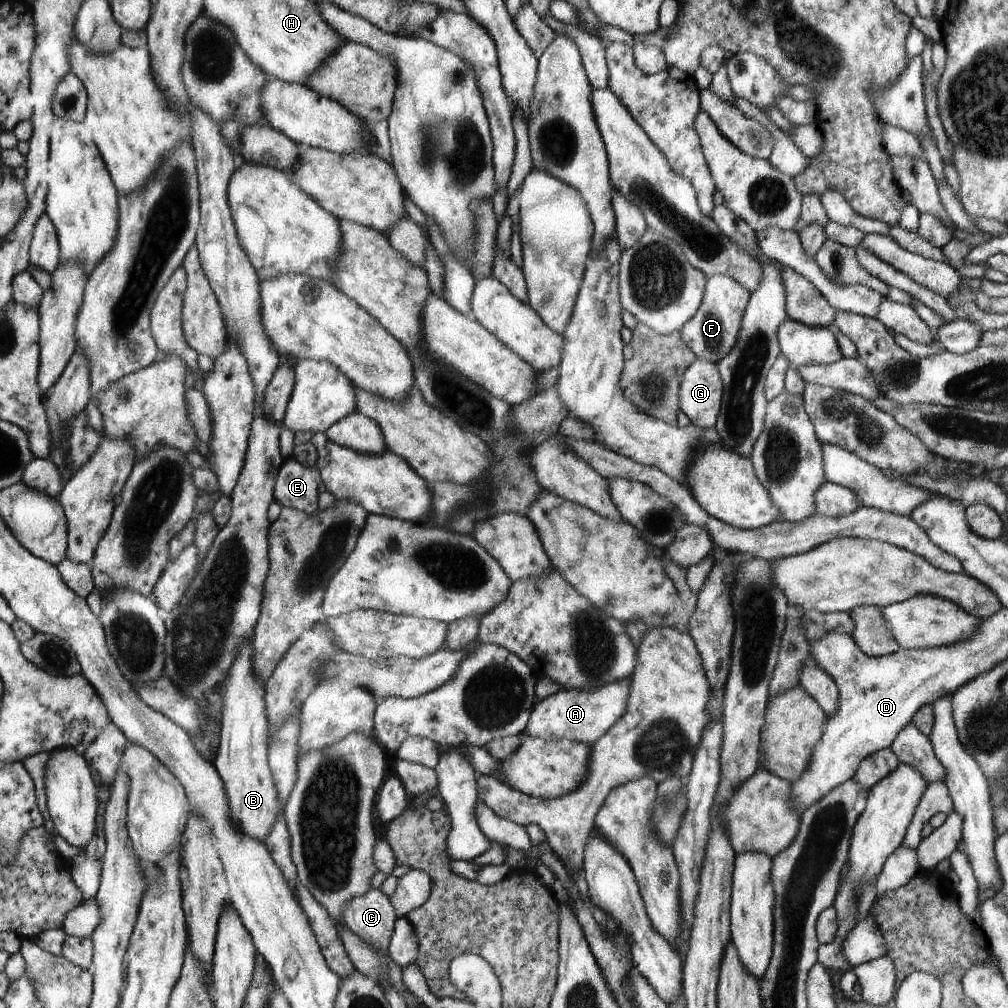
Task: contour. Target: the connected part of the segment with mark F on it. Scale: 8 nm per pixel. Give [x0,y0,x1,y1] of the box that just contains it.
[679,275,751,364]

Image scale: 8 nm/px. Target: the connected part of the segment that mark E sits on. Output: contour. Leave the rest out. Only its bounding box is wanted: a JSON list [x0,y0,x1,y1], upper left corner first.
[273,456,321,515]

